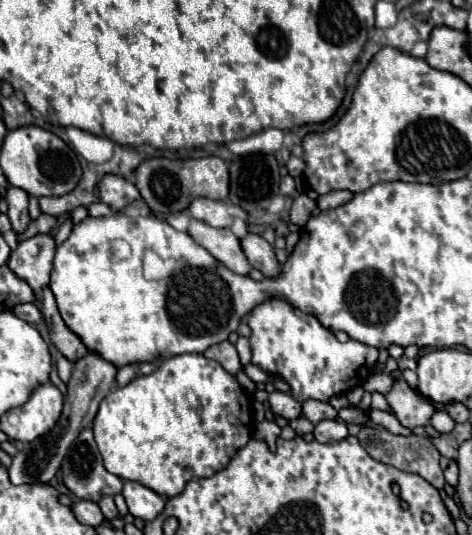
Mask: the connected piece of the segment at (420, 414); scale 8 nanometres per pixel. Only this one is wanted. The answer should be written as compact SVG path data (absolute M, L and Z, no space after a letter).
M402 378L394 380L390 392L386 394L386 400L394 410L396 418L400 420L400 424L408 428L430 424L430 418L436 412L436 406L430 402L422 402Z

